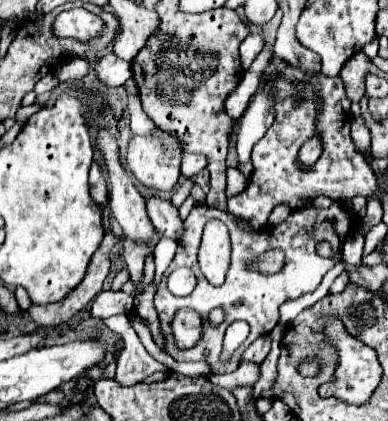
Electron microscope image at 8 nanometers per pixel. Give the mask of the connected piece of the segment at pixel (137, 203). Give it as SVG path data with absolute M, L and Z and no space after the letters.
M102 129L102 131L98 131L98 135L96 135L96 145L98 145L100 151L102 151L104 169L106 169L106 173L108 173L108 181L110 181L110 187L112 187L112 191L110 191L110 207L112 207L114 219L120 223L124 235L126 235L130 241L134 241L134 243L138 243L138 245L150 245L150 243L152 243L152 237L154 237L154 233L156 233L156 229L154 229L154 225L152 225L152 221L150 221L150 217L148 217L148 213L146 213L146 203L144 203L142 195L138 193L138 189L134 187L132 177L122 169L122 165L120 165L120 161L118 161L118 145L116 145L116 139L112 139L112 135L110 135L106 129Z

